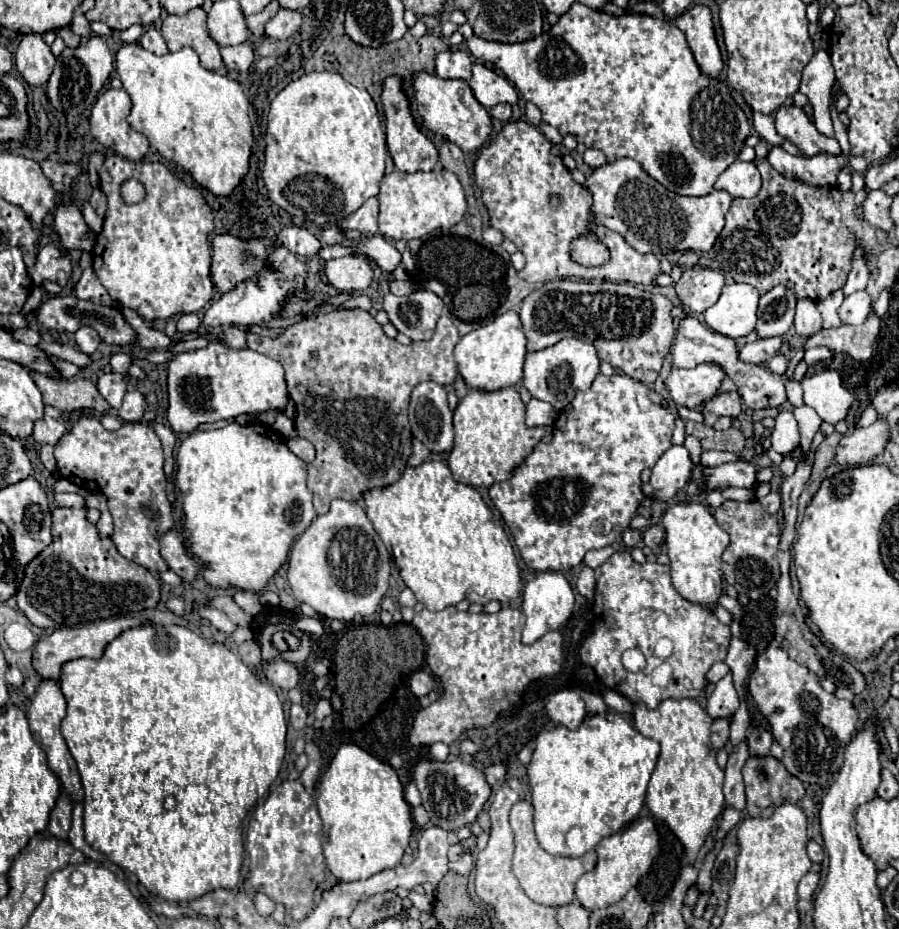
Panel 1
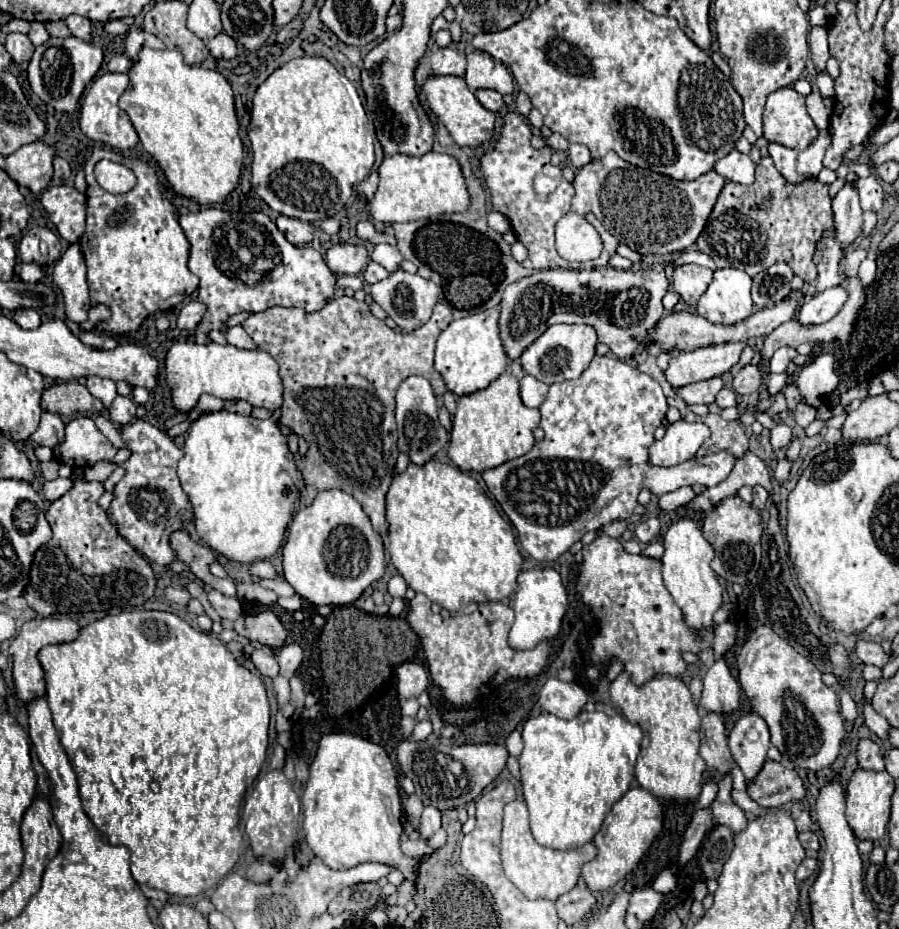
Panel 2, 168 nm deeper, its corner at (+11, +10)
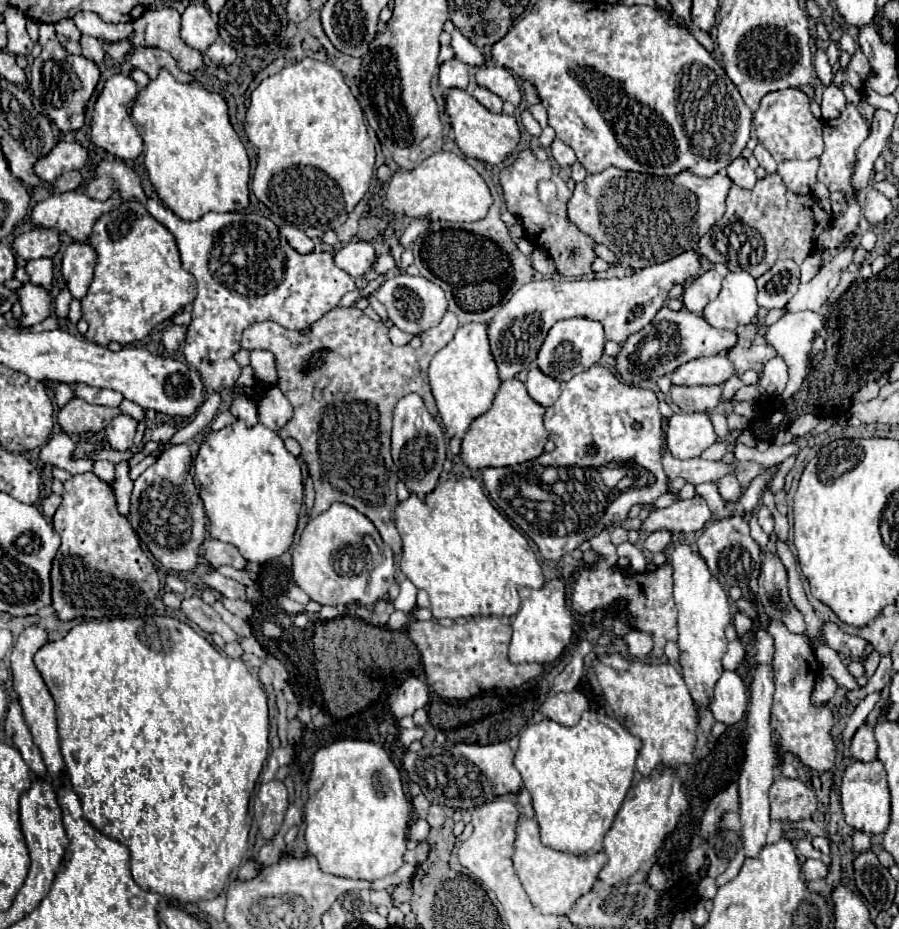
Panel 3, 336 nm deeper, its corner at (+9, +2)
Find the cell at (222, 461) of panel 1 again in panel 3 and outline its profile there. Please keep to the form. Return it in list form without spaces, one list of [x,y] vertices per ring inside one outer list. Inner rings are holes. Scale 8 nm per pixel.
[[[235,420],[231,426],[225,426],[219,432],[211,432],[199,448],[195,460],[195,474],[201,484],[199,494],[211,520],[209,532],[213,538],[235,544],[239,552],[255,564],[265,564],[267,560],[279,558],[283,552],[289,550],[303,506],[303,476],[297,458],[287,452],[277,432],[265,428],[263,424],[247,428],[241,420]]]

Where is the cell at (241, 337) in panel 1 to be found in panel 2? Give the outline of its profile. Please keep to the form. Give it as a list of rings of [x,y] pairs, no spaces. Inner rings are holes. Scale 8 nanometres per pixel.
[[[233,326],[233,328],[227,330],[227,342],[233,344],[233,346],[237,346],[237,348],[249,348],[249,350],[257,348],[241,326]]]

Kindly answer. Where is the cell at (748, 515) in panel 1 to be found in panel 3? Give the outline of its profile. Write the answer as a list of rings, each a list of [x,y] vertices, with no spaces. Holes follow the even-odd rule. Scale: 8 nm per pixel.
[[[731,516],[725,520],[711,522],[703,528],[701,536],[697,538],[699,554],[705,558],[711,574],[723,586],[739,586],[741,590],[749,588],[749,582],[759,576],[761,568],[761,550],[755,540],[749,536],[749,524],[741,516]]]

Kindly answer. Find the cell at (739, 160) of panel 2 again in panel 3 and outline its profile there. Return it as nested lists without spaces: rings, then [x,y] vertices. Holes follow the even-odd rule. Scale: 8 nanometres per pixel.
[[[741,156],[741,158],[735,158],[729,166],[727,166],[727,176],[741,188],[753,188],[757,178],[755,178],[755,170],[747,164],[747,160]]]

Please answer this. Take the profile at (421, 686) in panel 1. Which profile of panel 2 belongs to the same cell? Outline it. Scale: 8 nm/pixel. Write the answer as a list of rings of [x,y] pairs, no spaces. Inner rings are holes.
[[[403,662],[397,668],[397,692],[401,698],[419,696],[429,686],[427,672],[417,662]]]

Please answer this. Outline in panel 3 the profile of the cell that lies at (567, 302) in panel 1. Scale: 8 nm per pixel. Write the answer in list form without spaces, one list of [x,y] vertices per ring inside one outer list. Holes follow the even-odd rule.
[[[687,250],[663,264],[655,264],[643,270],[637,270],[627,278],[609,278],[609,280],[541,280],[529,282],[519,288],[493,316],[489,322],[489,346],[495,358],[499,380],[511,380],[521,370],[529,368],[549,332],[549,328],[565,318],[591,318],[599,320],[605,328],[605,338],[623,344],[629,334],[643,330],[665,304],[669,290],[677,282],[687,282],[701,272],[701,256],[697,250]]]

